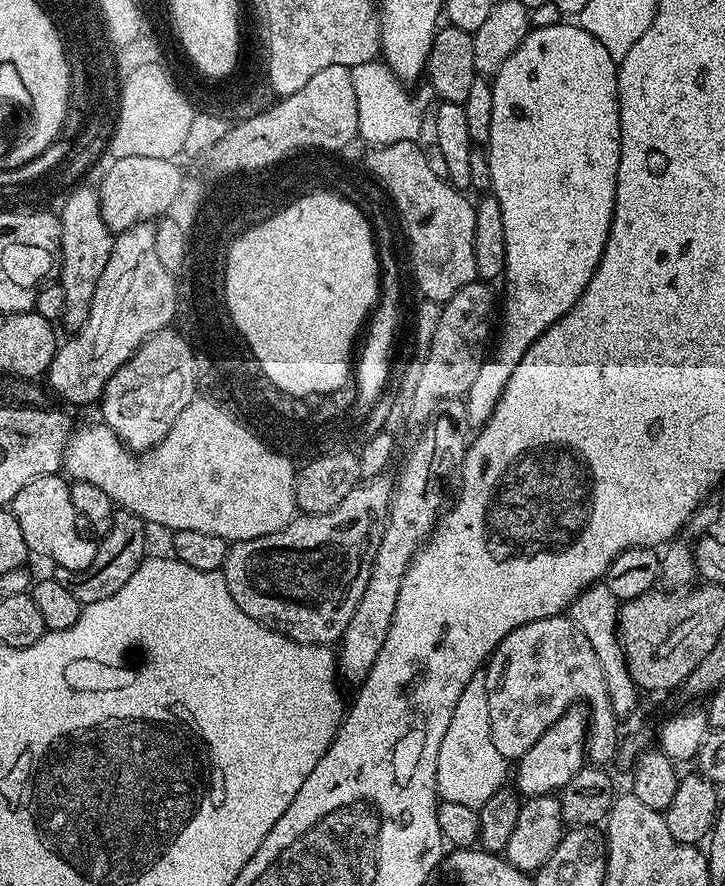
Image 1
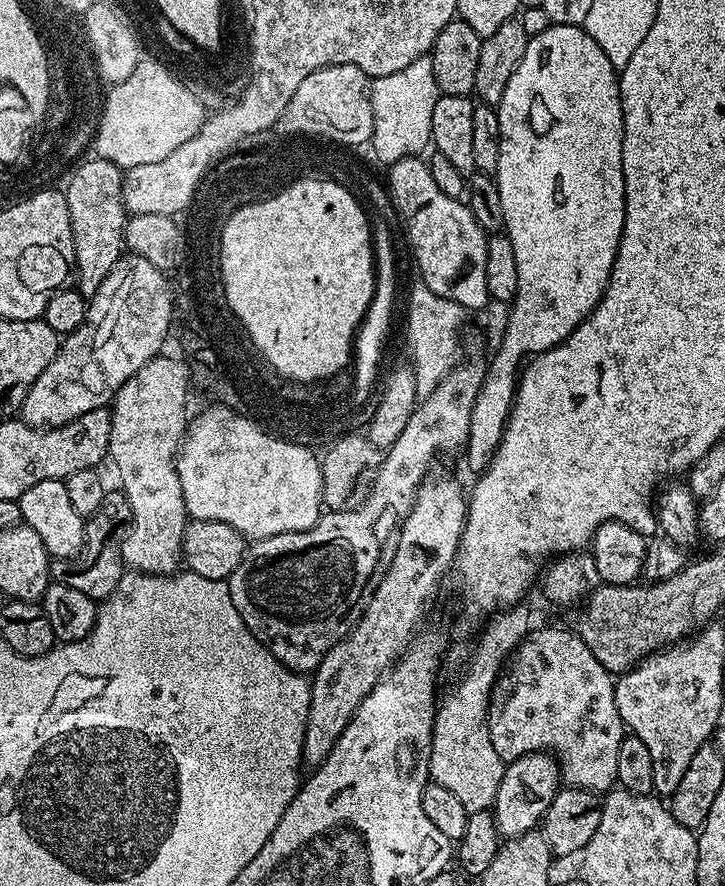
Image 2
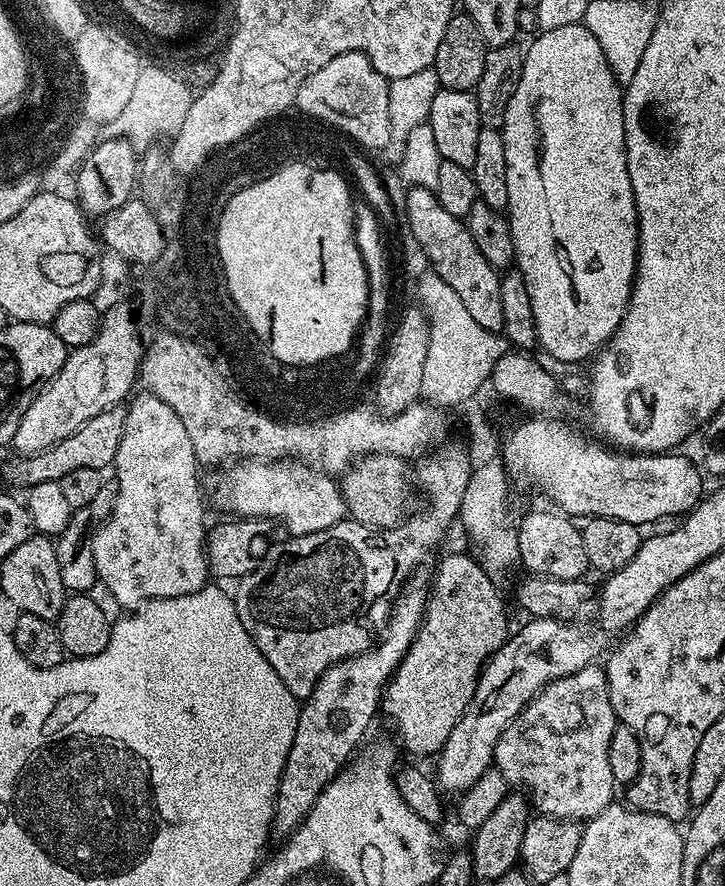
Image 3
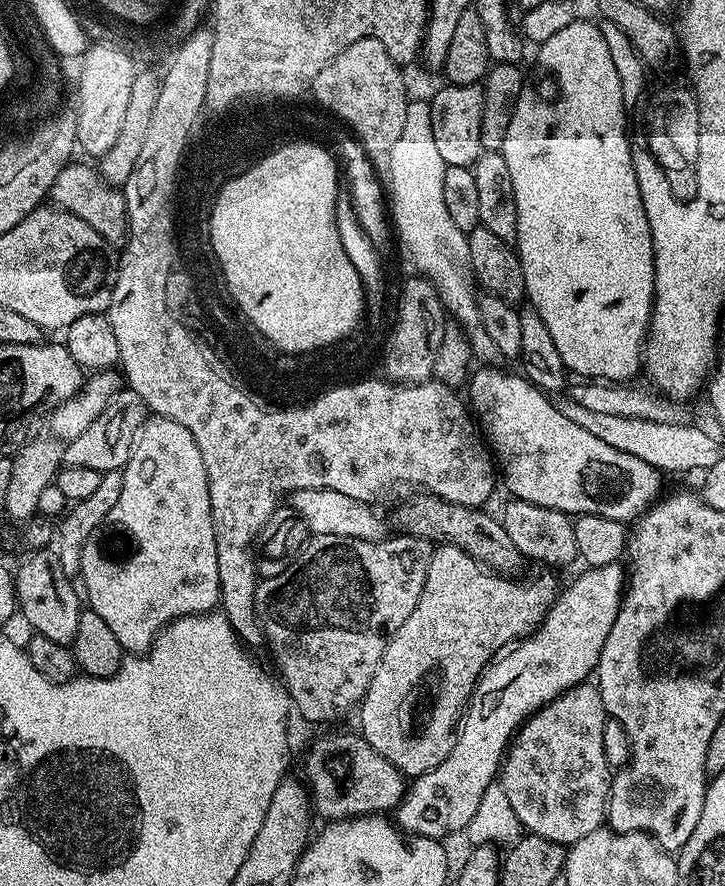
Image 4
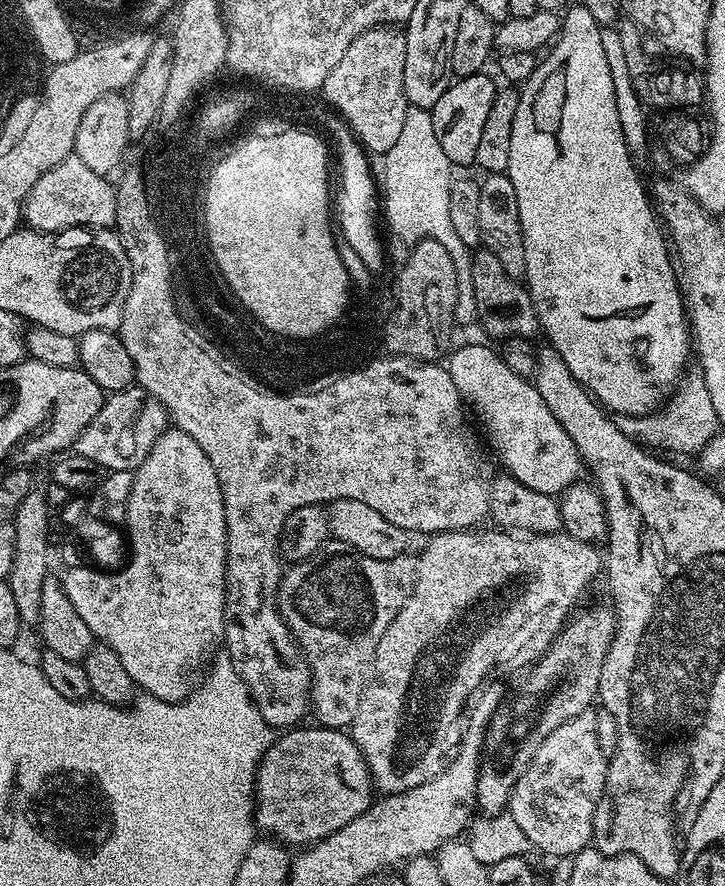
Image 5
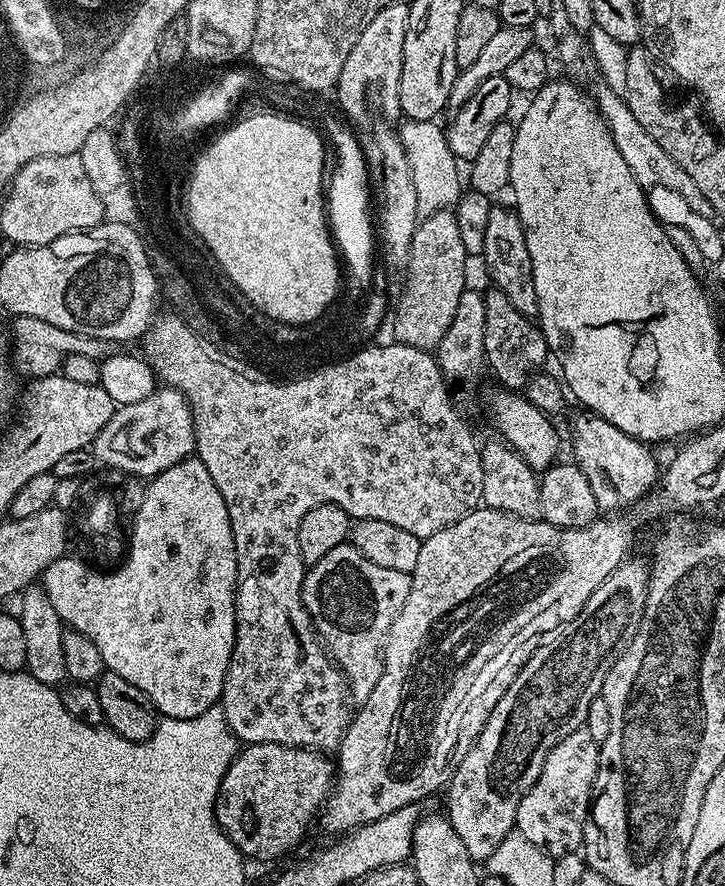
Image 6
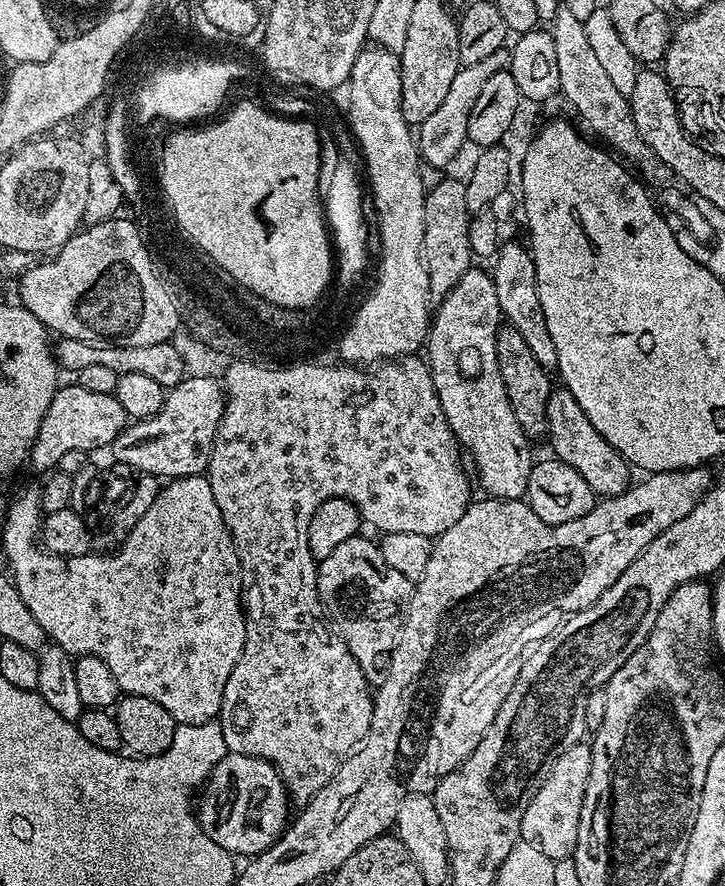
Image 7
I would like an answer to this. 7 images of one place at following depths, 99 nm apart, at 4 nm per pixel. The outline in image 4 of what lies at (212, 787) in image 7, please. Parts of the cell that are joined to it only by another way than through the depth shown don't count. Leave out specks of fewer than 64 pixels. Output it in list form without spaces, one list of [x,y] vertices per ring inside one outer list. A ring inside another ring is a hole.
[[[340,732],[337,736],[324,736],[321,740],[314,741],[304,756],[302,776],[312,797],[315,815],[325,816],[323,819],[328,822],[347,820],[353,816],[391,813],[406,791],[404,773],[398,771],[389,760],[382,758],[382,754],[374,751],[359,734],[347,736],[346,733]]]

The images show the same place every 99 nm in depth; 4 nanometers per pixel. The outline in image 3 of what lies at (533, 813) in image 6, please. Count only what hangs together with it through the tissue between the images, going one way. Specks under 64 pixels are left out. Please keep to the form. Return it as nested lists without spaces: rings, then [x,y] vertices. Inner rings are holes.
[[[587,664],[582,670],[578,670],[569,676],[563,676],[557,680],[551,680],[549,684],[544,685],[540,692],[533,700],[527,704],[523,710],[515,716],[510,722],[510,726],[506,726],[506,730],[502,730],[502,734],[496,743],[496,754],[494,757],[495,771],[502,774],[502,778],[512,786],[517,784],[520,789],[526,793],[527,799],[530,801],[531,807],[535,809],[541,816],[553,816],[559,820],[575,820],[577,822],[587,822],[592,820],[598,814],[602,814],[602,810],[606,810],[606,806],[613,803],[612,796],[618,791],[618,785],[614,774],[610,774],[610,738],[614,734],[618,721],[616,712],[612,708],[610,702],[610,690],[608,689],[608,674],[603,667],[596,664]]]

